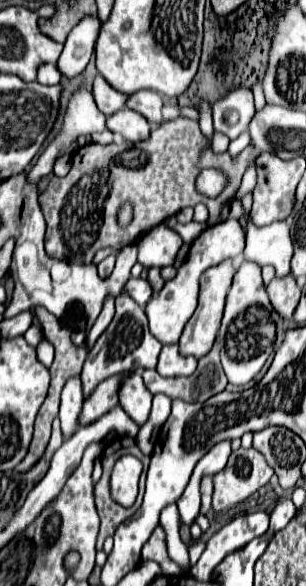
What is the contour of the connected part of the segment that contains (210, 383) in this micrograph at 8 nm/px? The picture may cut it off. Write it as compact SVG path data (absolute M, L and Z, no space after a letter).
M213 350L199 360L197 370L187 378L163 378L157 370L143 372L145 386L151 394L167 394L169 398L181 398L185 402L205 402L211 396L227 388L227 378L219 362L219 350Z

